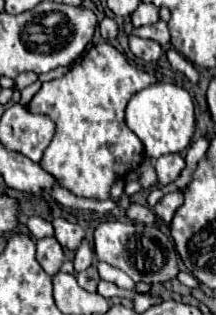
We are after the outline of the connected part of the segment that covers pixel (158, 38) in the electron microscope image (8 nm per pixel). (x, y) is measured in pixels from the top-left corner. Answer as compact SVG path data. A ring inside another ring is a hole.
M159 20L157 24L151 24L151 26L135 28L135 34L139 38L155 40L161 46L167 46L169 44L169 30L167 30L167 24L163 20Z

